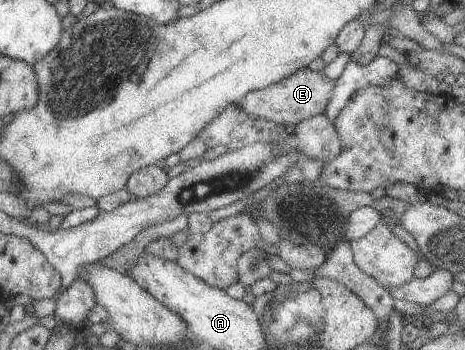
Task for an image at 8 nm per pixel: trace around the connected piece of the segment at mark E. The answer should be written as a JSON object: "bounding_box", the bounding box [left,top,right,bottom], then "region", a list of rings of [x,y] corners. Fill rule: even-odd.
{"bounding_box":[239,67,336,126],"region":[[[307,67],[299,69],[281,82],[249,92],[240,98],[239,104],[249,116],[264,118],[277,124],[296,126],[303,119],[325,114],[335,85],[336,81],[329,79],[324,72],[313,71]]]}

